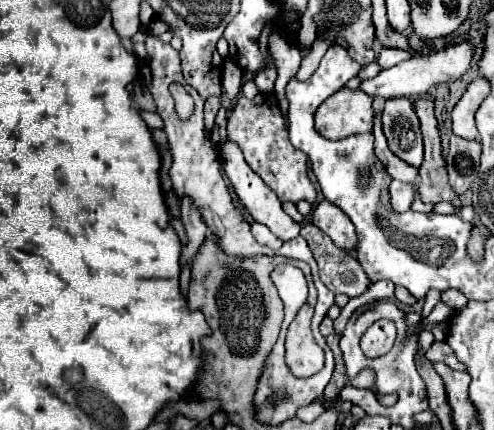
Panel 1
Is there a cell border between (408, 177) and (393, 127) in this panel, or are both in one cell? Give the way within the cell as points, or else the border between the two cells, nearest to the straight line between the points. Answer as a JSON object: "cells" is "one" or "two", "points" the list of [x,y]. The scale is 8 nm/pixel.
{"cells":"two","points":[[378,116],[381,119],[382,131],[391,152],[397,158],[418,169]]}

